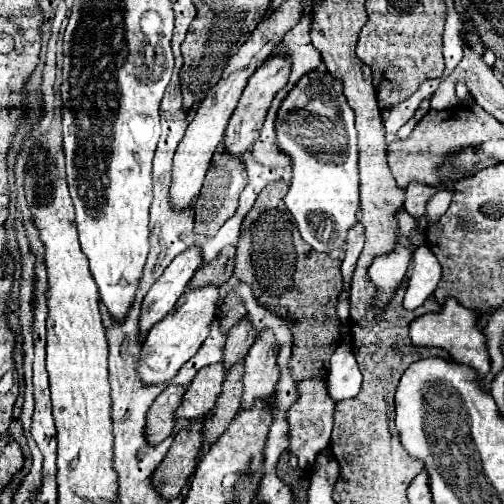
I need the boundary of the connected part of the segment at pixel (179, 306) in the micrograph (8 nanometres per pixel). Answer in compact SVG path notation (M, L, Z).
M205 285L199 289L187 289L175 303L175 307L157 323L151 327L149 335L145 337L141 359L139 359L139 377L143 377L145 383L165 383L171 381L183 363L187 363L201 343L207 339L211 331L211 323L217 317L219 309L219 287Z

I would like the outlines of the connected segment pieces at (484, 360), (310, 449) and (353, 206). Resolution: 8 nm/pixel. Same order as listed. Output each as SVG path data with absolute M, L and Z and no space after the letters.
M447 299L447 303L443 305L441 313L427 313L427 315L421 315L419 319L415 319L411 323L409 335L411 335L413 345L433 345L433 347L447 349L455 363L475 369L479 381L483 381L489 375L491 361L487 357L485 337L483 337L483 333L477 327L477 317L469 309L461 307L455 299Z
M313 377L307 381L299 381L299 401L289 409L289 425L291 425L291 447L289 451L297 455L299 467L309 469L315 463L315 457L319 451L329 447L331 439L331 429L333 429L333 413L335 413L335 403L329 397L327 383L321 377Z
M315 71L315 73L309 73L307 77L303 77L297 87L287 95L287 99L281 103L281 109L277 113L277 121L275 121L275 129L277 129L277 141L279 141L279 147L285 149L287 155L291 155L293 159L293 179L291 179L291 187L289 187L289 193L285 195L285 205L287 209L293 213L295 221L297 221L297 227L299 227L299 233L301 237L305 239L305 243L309 243L315 251L331 253L335 251L337 247L341 247L345 241L347 241L347 231L358 220L357 214L361 211L361 195L359 195L359 161L357 161L357 155L359 155L359 147L357 147L357 131L355 131L355 125L353 125L353 111L351 107L347 105L345 97L343 97L343 89L339 85L339 81L335 81L327 71Z

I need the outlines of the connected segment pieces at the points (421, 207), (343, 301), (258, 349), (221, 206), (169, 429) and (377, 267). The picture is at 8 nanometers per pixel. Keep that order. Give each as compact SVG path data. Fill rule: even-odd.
M413 181L411 185L407 185L405 189L405 211L415 217L415 219L421 219L425 217L427 213L427 201L435 195L435 187L429 187L429 185L423 185L423 183L417 183Z
M342 289L341 293L339 294L337 303L337 314L339 315L339 318L342 321L349 320L348 319L349 307L350 307L349 297L350 297L350 292Z
M263 329L245 357L241 407L247 407L257 399L267 399L275 393L275 385L279 381L277 353L279 347L273 331Z
M221 143L217 147L217 151L213 153L213 159L211 159L211 165L207 169L201 195L199 195L199 199L193 205L193 211L195 211L195 231L213 237L219 231L219 227L237 211L237 207L239 207L237 201L239 201L239 195L245 189L245 185L247 185L245 163L241 161L241 157L235 157L235 155L231 157L231 153Z
M167 385L151 405L147 415L147 437L151 437L151 441L159 443L173 433L173 427L177 423L175 411L181 405L183 393L183 385Z
M399 239L395 253L383 255L373 261L373 265L369 269L369 277L371 277L373 285L377 287L375 305L385 305L393 297L395 289L399 287L399 283L403 281L403 277L409 271L411 257L413 257L413 247L407 241Z

